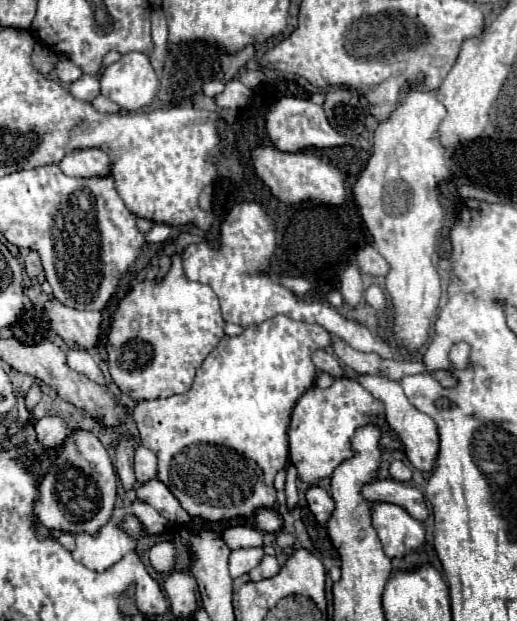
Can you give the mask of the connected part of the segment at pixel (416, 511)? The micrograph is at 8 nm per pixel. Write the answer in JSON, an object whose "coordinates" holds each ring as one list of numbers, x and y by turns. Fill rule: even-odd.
{"coordinates":[[376,478,374,482,368,482,362,486,362,496,368,502,392,502,402,508,416,520,426,520,428,518,428,508,424,504,424,494,414,488,412,484,398,482,394,478]]}

